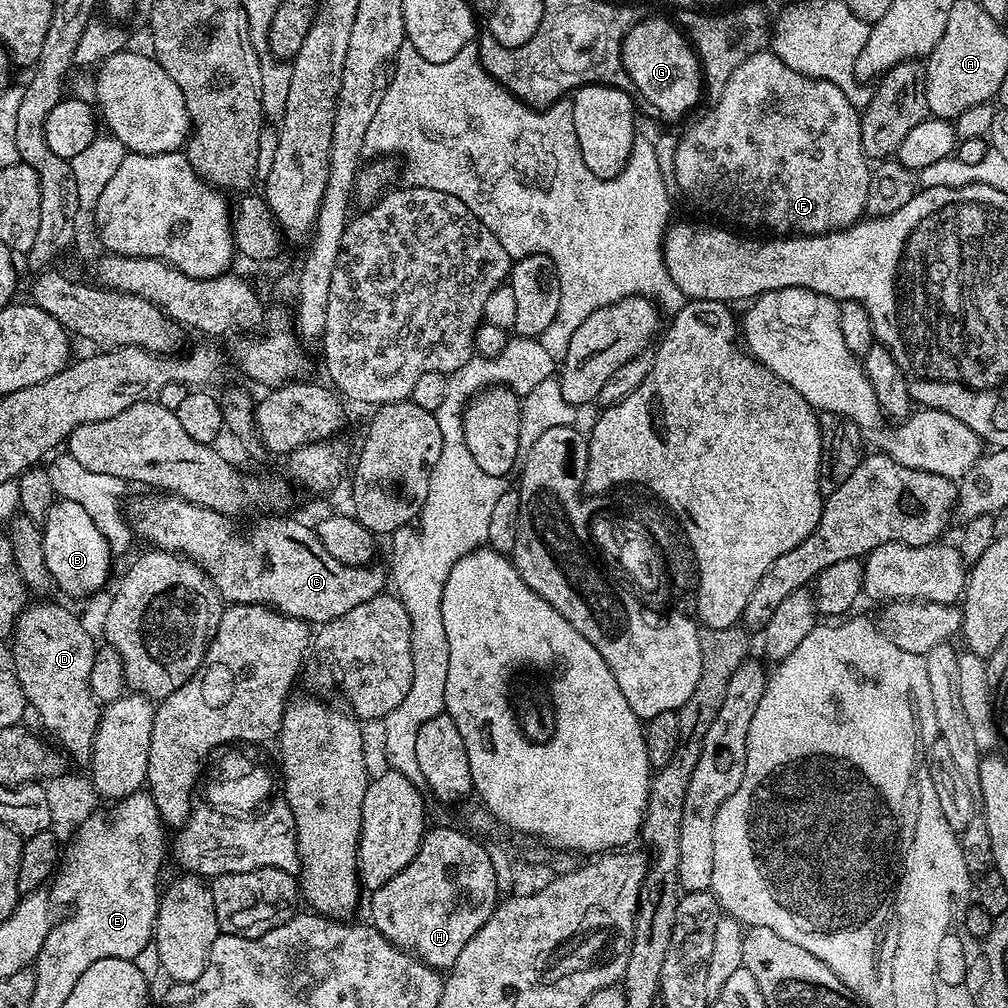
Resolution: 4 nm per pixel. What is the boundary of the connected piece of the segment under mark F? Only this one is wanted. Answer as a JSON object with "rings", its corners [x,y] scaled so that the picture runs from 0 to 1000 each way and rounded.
{"rings":[[[759,50],[748,54],[744,58],[740,58],[740,62],[736,62],[736,65],[732,65],[732,69],[728,69],[728,73],[724,73],[724,81],[720,81],[720,85],[716,89],[716,97],[712,97],[706,104],[706,108],[699,113],[695,119],[690,119],[679,131],[679,136],[671,143],[671,152],[667,155],[667,171],[671,174],[671,183],[691,202],[694,206],[699,206],[702,210],[711,210],[715,214],[715,219],[721,220],[723,223],[729,224],[734,228],[746,228],[742,226],[763,226],[766,232],[793,232],[796,234],[813,234],[816,230],[831,230],[835,226],[842,226],[844,222],[849,221],[858,213],[857,205],[859,204],[859,188],[863,188],[863,177],[866,168],[863,166],[863,160],[857,154],[857,146],[855,145],[855,129],[853,128],[853,111],[850,104],[843,101],[843,97],[839,97],[837,90],[831,85],[827,85],[821,79],[811,79],[808,75],[797,75],[792,73],[792,69],[784,69],[784,65],[780,65],[780,62],[776,62],[776,58],[772,58],[769,52]]]}

